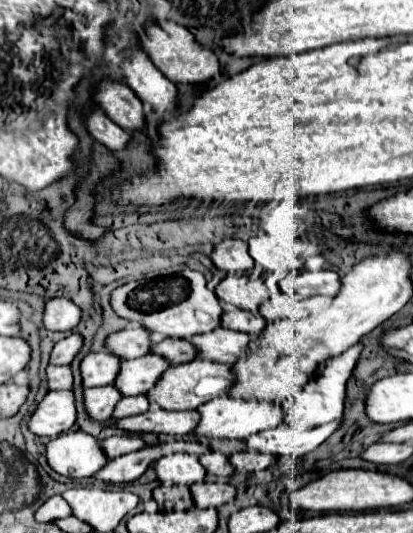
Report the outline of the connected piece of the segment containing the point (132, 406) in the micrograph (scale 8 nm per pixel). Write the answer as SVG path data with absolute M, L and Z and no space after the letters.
M136 395L136 397L122 397L120 405L114 409L114 419L124 419L132 415L142 415L152 407L148 395Z

